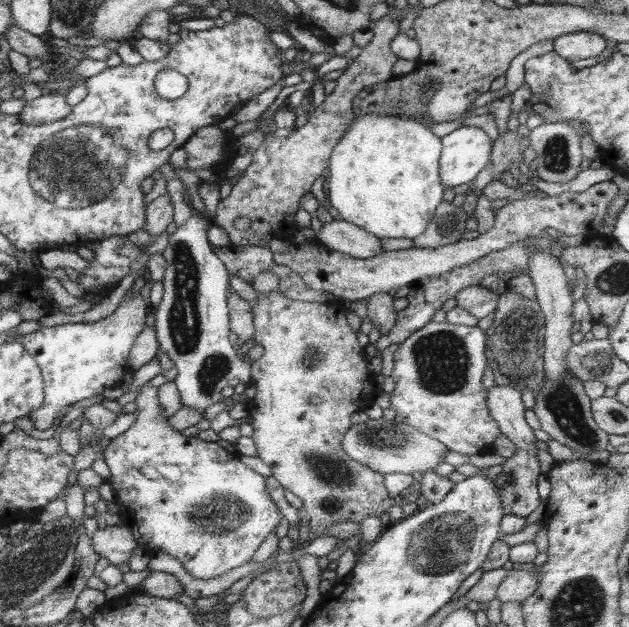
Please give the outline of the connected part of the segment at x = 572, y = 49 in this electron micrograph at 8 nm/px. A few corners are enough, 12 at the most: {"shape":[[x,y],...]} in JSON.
{"shape":[[584,30],[554,38],[570,62],[606,52],[606,38]]}

